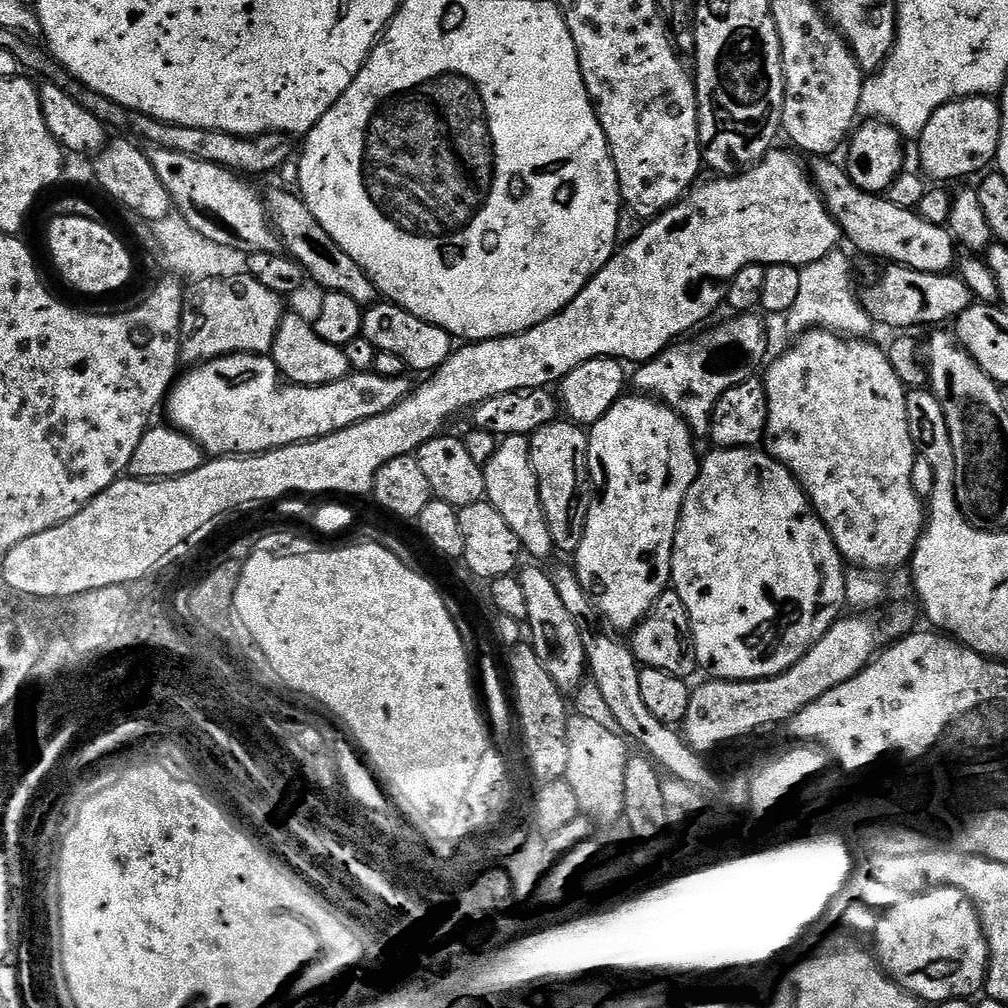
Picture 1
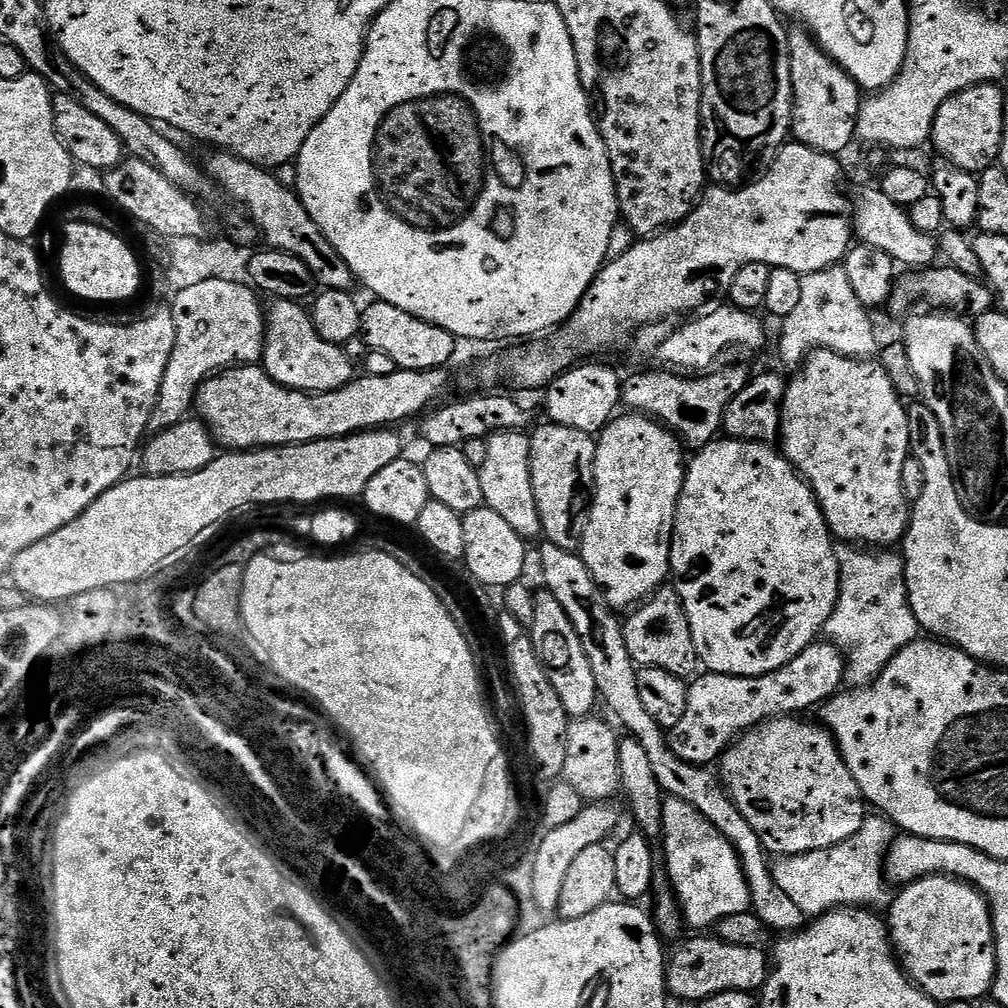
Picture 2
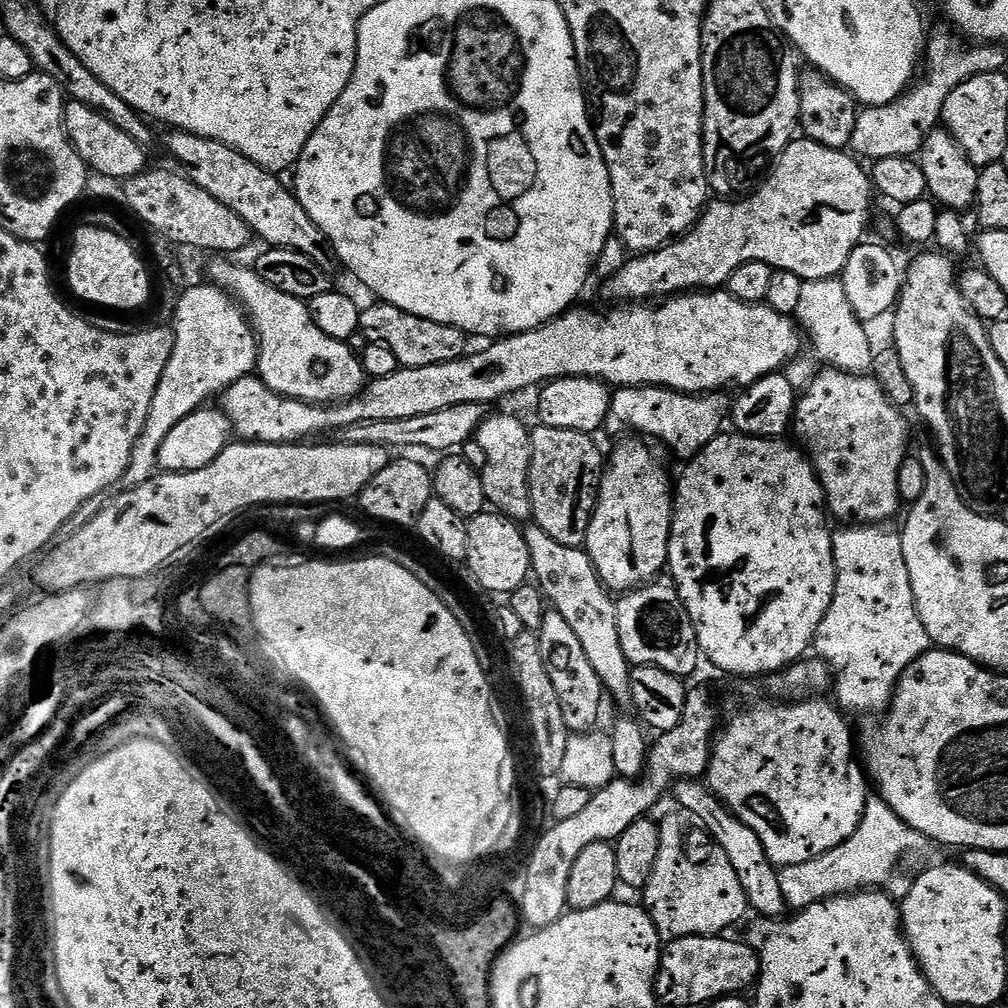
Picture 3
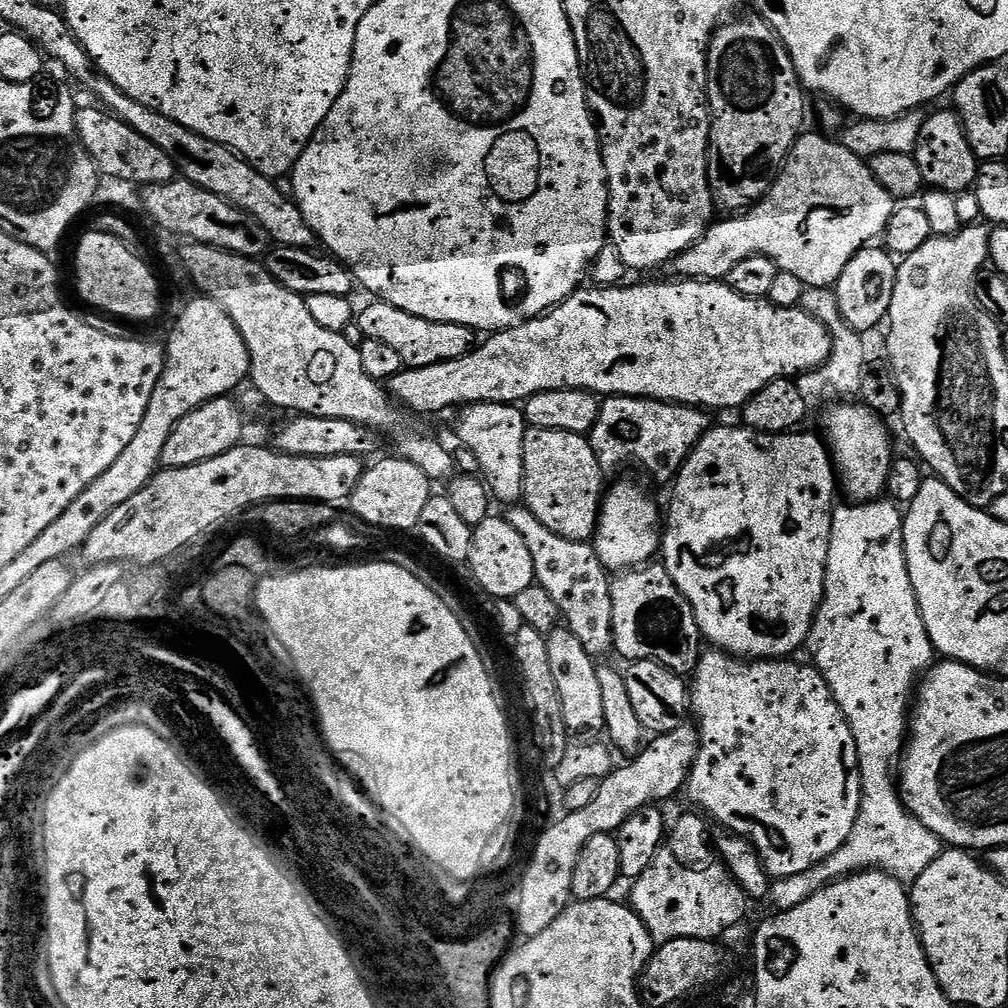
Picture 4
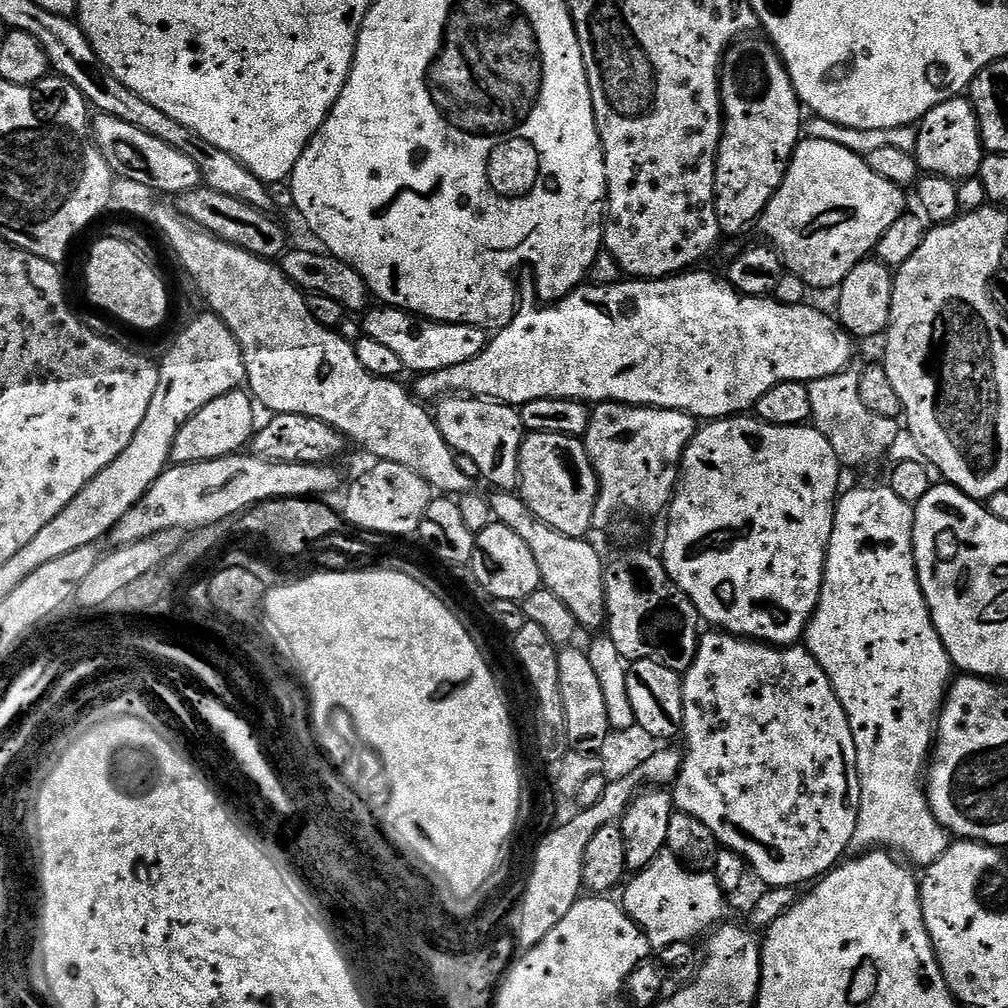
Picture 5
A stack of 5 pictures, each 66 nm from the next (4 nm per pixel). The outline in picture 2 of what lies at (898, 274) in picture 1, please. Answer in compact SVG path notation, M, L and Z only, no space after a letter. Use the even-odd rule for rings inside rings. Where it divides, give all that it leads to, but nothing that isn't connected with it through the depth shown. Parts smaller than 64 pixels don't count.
M932 266L927 270L908 270L895 281L892 294L886 308L896 316L907 317L920 303L925 300L927 307L932 310L947 310L953 314L963 314L968 318L975 318L993 311L994 293L983 279L975 280L962 270L954 270L947 266Z

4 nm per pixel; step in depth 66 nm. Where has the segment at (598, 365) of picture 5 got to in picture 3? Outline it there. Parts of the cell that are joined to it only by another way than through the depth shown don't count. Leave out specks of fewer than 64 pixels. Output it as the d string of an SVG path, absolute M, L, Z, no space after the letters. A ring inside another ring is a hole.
M696 290L691 294L677 294L657 304L660 305L655 308L652 302L624 302L605 312L583 312L580 306L576 306L563 316L556 317L556 332L535 328L529 332L519 332L516 336L497 339L489 343L492 344L489 348L476 353L473 351L459 360L438 362L438 366L400 368L387 378L369 379L360 395L342 404L325 406L291 400L267 388L256 374L231 384L219 397L218 403L221 404L219 407L225 420L231 424L233 433L241 441L253 444L295 444L314 438L310 436L316 436L319 432L339 433L345 428L371 420L422 418L422 414L434 414L434 410L446 410L450 406L463 404L491 406L503 396L512 396L527 388L536 390L548 381L561 380L564 376L603 380L605 384L616 388L662 388L685 394L716 392L731 384L737 384L737 389L743 390L763 376L781 371L801 355L802 332L795 319L778 314L767 303L743 304L727 290Z

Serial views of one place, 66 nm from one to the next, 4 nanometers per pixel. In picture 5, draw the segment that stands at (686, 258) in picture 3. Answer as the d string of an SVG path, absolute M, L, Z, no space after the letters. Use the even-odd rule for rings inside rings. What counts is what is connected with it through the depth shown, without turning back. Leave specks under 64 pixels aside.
M804 138L792 151L782 186L778 186L774 198L770 198L758 221L758 229L768 239L765 241L775 248L780 261L791 275L802 278L802 282L812 290L836 290L852 268L875 253L882 234L886 234L886 230L890 230L890 226L894 226L894 222L905 215L904 196L905 189L874 174L865 157L846 150L846 146L838 146L838 142L833 140Z

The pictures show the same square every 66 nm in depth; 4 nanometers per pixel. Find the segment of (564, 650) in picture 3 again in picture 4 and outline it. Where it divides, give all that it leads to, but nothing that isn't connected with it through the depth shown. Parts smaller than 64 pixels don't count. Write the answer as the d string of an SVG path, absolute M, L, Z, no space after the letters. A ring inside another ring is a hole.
M558 626L547 633L547 637L550 670L554 673L554 686L558 686L558 698L562 698L562 718L566 718L568 739L572 744L595 744L606 732L606 714L602 714L602 686L598 686L596 673L597 661L567 627Z

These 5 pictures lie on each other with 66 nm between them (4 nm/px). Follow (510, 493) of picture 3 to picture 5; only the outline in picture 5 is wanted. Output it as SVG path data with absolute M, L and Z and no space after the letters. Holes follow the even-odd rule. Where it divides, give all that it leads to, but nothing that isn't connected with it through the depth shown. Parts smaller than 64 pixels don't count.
M463 394L445 396L435 405L436 425L453 452L468 454L478 466L481 481L489 480L496 490L512 490L520 478L520 447L526 435L519 411L511 404L469 398Z

